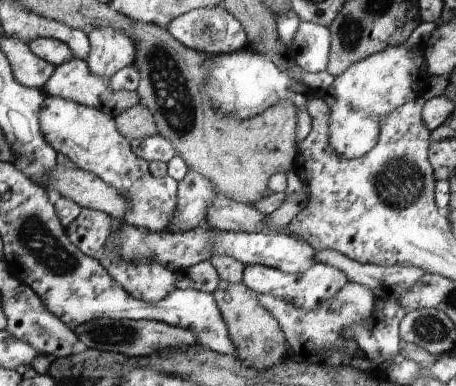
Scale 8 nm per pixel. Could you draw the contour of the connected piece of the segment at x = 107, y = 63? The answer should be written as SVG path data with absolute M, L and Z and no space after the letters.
M111 26L96 27L88 31L90 55L85 60L91 71L111 77L124 67L133 65L135 39L126 31Z

